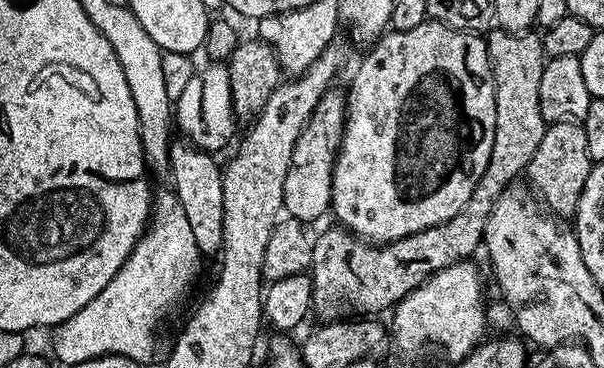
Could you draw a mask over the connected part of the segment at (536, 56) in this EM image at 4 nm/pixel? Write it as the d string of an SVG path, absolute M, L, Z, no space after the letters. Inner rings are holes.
M495 28L493 32L486 37L486 46L488 47L488 55L490 56L490 66L494 72L494 94L496 95L496 131L494 132L494 138L492 139L492 155L488 159L488 167L484 171L484 175L480 175L480 179L476 183L476 191L472 191L472 200L466 204L456 216L452 219L448 219L444 223L440 223L436 227L431 229L425 229L419 233L413 233L407 237L401 237L398 241L388 241L382 244L367 243L362 240L361 237L355 237L353 233L348 229L341 227L333 227L334 229L326 229L317 238L313 238L314 257L312 264L312 280L314 283L314 299L312 302L312 309L315 314L319 313L322 316L323 322L329 323L345 318L347 315L355 309L355 314L358 315L378 315L381 309L389 310L391 307L398 304L399 301L403 301L407 295L409 295L418 286L423 285L434 273L439 273L444 267L454 265L458 261L465 261L473 258L474 252L479 252L480 246L483 244L486 235L486 224L488 223L488 215L492 211L492 207L500 199L500 195L505 189L511 188L515 184L514 181L519 176L520 178L525 174L526 169L530 166L530 160L532 155L536 155L536 147L540 147L540 139L544 139L544 131L546 130L547 121L544 119L544 115L540 115L540 75L544 71L546 62L548 60L546 52L542 50L542 38L534 31L527 31L525 33L507 33L505 29Z

